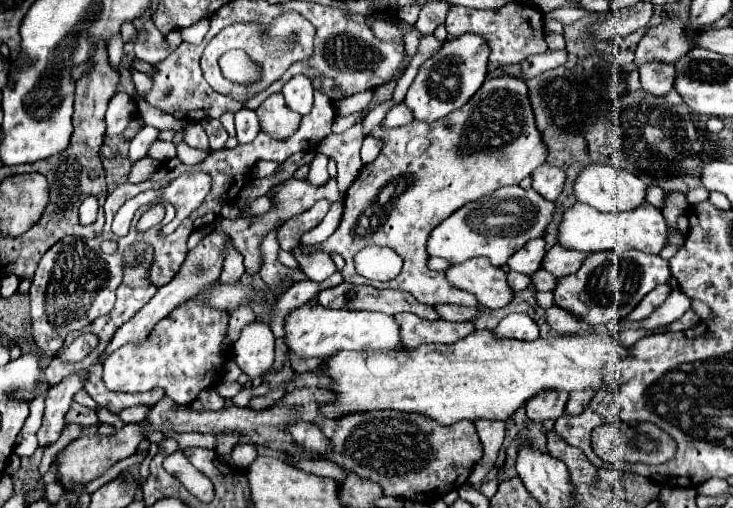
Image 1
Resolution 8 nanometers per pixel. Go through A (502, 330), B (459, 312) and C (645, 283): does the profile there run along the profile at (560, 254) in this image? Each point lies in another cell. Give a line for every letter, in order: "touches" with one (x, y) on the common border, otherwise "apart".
A: apart
B: apart
C: touches (577, 270)

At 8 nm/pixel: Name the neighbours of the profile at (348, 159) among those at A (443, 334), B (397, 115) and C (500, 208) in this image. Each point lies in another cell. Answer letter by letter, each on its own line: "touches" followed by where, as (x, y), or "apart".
A: apart
B: apart
C: apart

